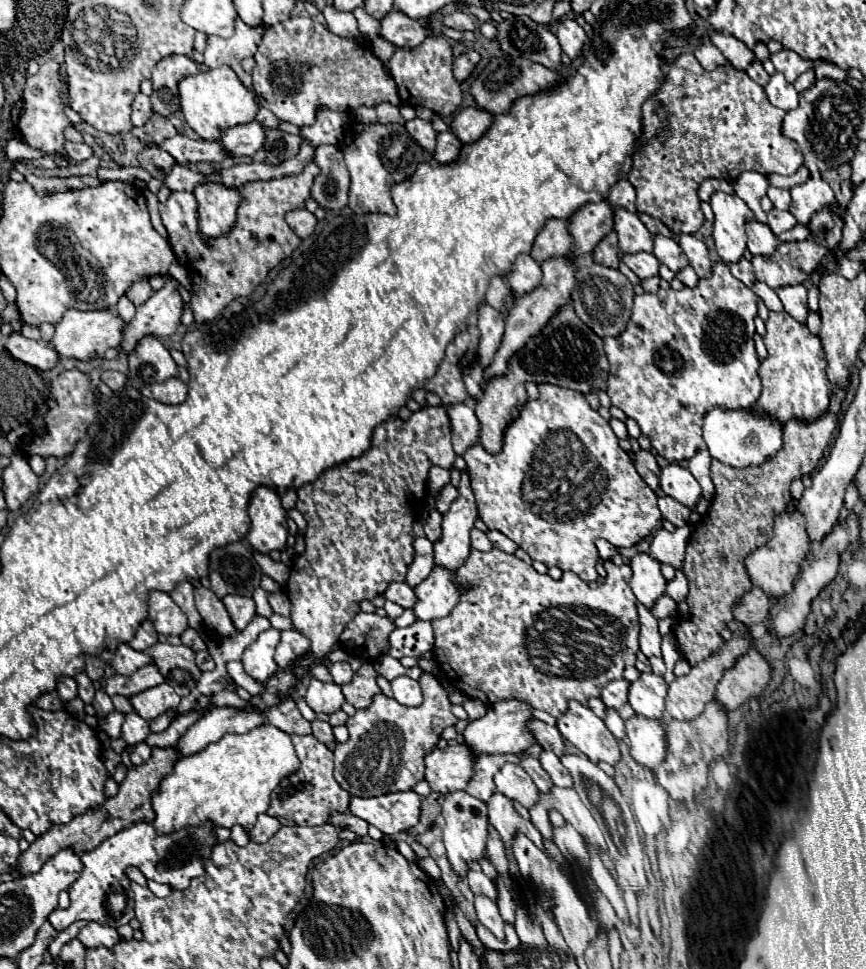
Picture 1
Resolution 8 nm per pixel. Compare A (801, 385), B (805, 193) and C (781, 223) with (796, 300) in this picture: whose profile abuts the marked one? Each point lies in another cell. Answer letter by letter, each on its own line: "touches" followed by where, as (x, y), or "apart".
A: touches (792, 317)
B: apart
C: apart

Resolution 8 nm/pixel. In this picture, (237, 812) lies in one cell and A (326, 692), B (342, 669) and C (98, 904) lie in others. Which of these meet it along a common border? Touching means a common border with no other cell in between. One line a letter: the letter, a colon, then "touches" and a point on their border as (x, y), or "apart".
A: apart
B: apart
C: touches (180, 829)

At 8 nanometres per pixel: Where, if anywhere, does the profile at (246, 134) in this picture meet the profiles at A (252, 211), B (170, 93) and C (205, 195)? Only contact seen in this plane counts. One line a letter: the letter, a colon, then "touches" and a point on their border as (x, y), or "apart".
A: apart
B: apart
C: apart

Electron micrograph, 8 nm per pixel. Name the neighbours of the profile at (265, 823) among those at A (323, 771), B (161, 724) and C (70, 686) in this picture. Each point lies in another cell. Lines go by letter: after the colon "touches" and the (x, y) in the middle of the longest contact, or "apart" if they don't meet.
A: touches (274, 818)
B: apart
C: apart

